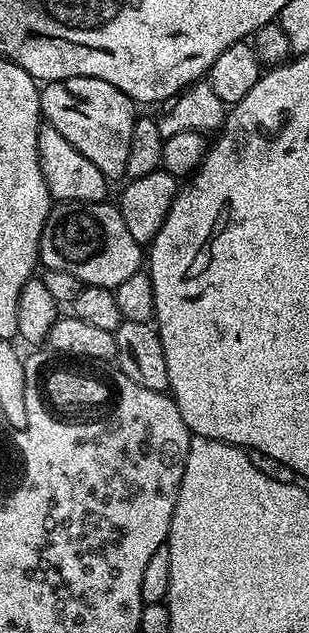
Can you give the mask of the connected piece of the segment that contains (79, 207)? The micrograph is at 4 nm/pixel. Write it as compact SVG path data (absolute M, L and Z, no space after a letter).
M65 201L56 204L47 216L39 240L39 259L44 270L77 275L84 285L116 289L129 275L145 265L145 249L133 239L125 219L114 204L101 201Z

